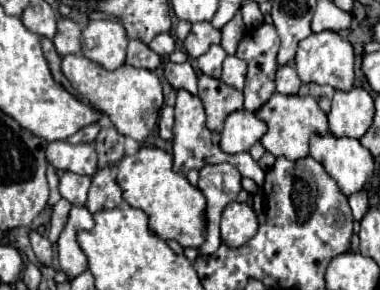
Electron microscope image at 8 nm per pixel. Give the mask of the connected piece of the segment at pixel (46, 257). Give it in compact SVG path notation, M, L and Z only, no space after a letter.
M31 231L31 245L35 251L35 257L41 265L51 267L53 265L53 247L45 235L39 235L37 231Z

